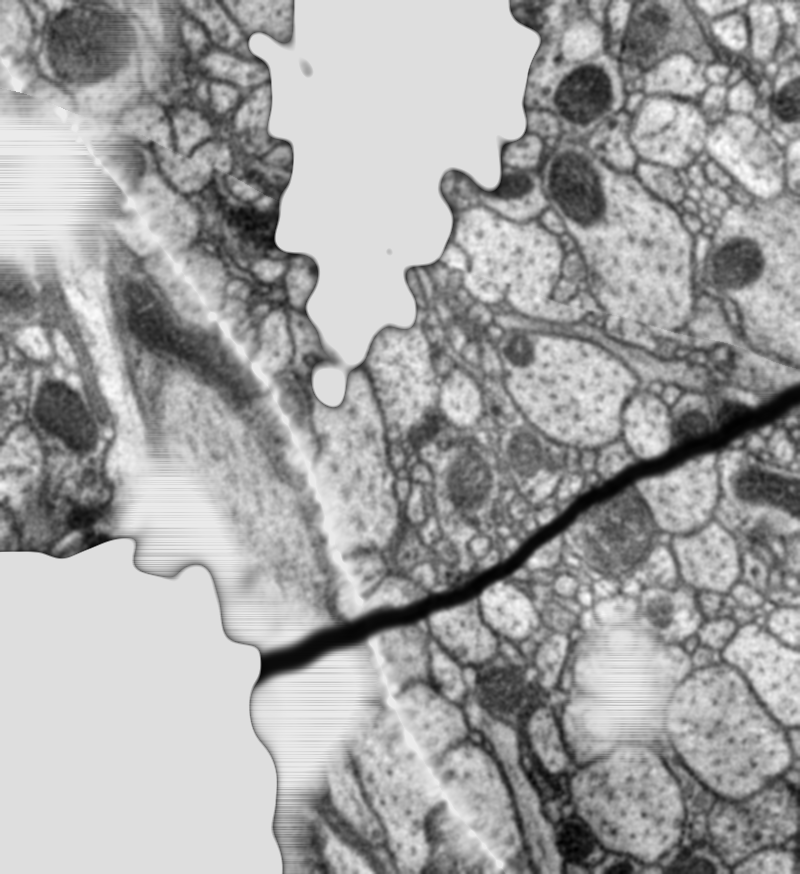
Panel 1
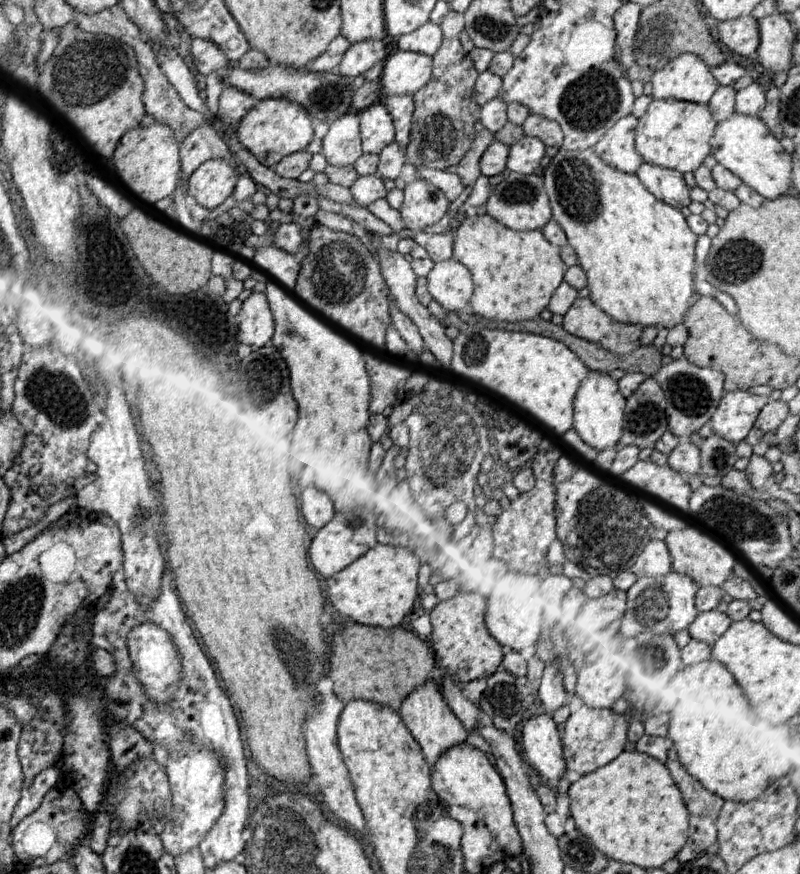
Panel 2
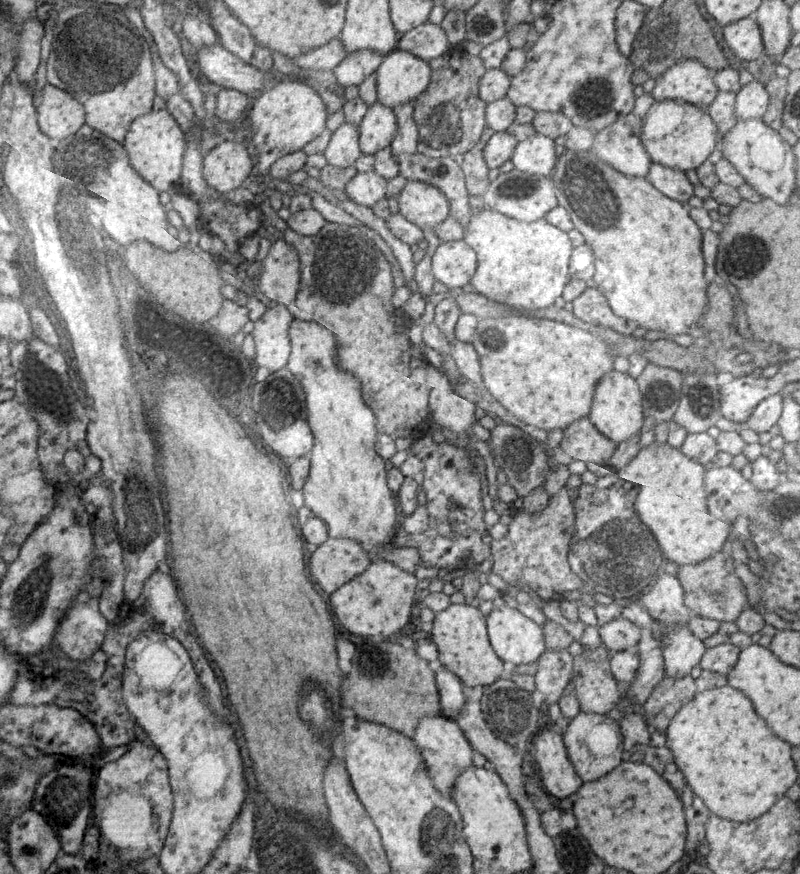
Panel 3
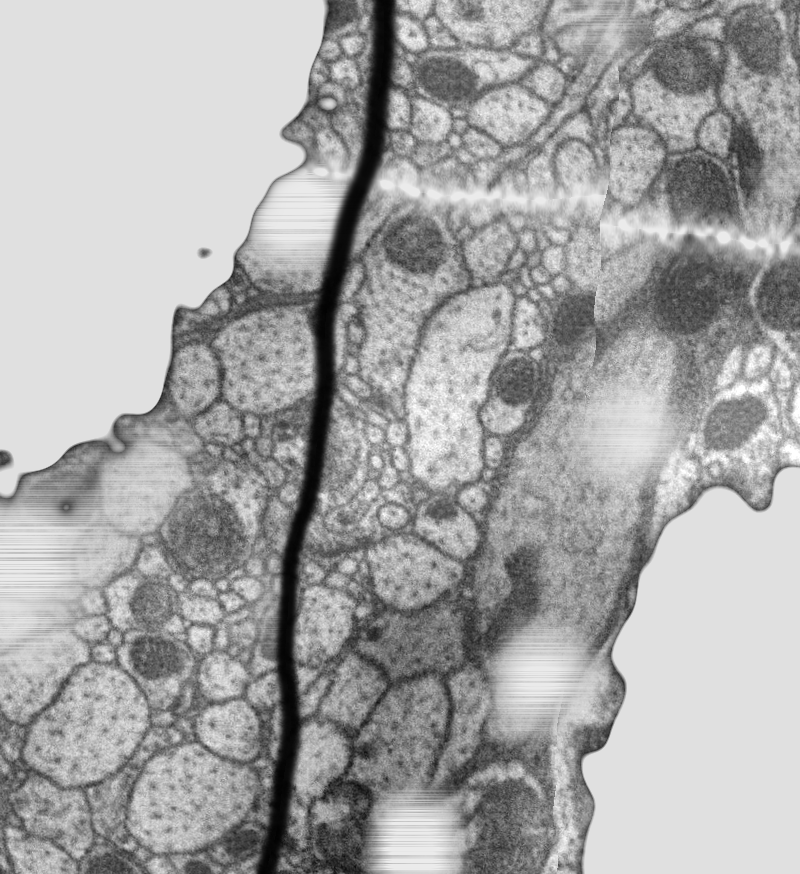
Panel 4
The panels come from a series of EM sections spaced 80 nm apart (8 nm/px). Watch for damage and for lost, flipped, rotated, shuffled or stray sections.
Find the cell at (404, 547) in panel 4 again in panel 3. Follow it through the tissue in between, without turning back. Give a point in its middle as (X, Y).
(379, 603)

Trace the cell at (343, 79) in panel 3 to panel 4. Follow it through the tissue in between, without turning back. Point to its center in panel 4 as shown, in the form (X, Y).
(407, 30)

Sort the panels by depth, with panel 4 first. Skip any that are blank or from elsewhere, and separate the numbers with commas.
4, 2, 1, 3

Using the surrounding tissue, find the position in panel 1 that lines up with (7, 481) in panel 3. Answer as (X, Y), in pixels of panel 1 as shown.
(23, 500)

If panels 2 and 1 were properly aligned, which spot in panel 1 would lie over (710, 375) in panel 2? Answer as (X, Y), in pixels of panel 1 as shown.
(751, 394)

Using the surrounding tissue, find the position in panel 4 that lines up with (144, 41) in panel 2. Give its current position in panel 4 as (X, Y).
(634, 46)

